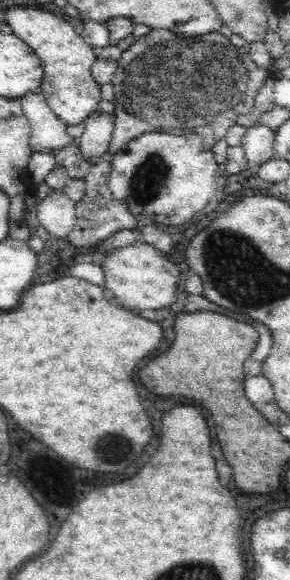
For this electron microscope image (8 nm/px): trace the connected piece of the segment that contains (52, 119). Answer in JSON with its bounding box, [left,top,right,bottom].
[21,92,76,154]

